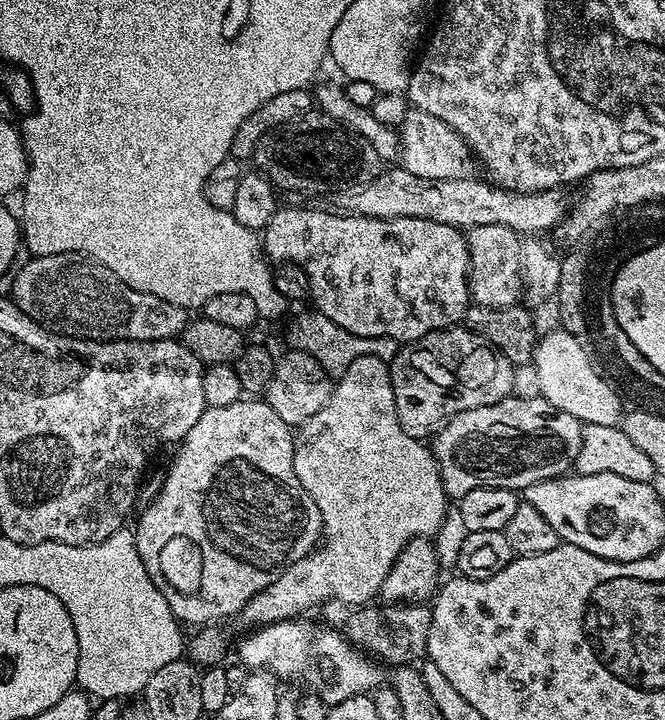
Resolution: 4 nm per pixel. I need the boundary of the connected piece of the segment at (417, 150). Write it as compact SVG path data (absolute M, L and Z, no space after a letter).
M424 106L409 107L408 113L402 118L398 133L398 160L411 174L426 179L462 179L472 172L474 156L468 144L454 129L446 126L444 117L437 116L435 111Z

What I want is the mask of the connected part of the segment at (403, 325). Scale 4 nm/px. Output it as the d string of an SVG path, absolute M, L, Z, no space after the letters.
M277 207L269 222L262 229L262 248L267 259L285 260L288 264L300 268L308 288L312 291L315 307L326 318L330 318L338 326L345 328L358 336L388 336L399 342L411 342L422 338L431 332L459 325L464 318L464 310L470 303L468 290L468 242L465 233L454 225L444 225L438 222L423 220L416 217L394 217L391 220L381 220L378 217L362 217L343 215L335 210L323 212L320 208L284 208Z

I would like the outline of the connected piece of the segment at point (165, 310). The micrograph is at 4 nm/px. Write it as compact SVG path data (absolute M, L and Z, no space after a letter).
M75 252L28 258L12 284L10 296L32 320L37 320L39 324L61 336L74 336L81 340L171 340L181 335L190 319L189 313L181 304L166 302L154 294L132 288L119 280L105 264L99 264L97 260Z

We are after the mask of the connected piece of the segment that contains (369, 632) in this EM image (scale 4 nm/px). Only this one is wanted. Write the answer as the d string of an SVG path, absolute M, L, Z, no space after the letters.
M380 602L377 608L372 607L356 606L349 611L352 613L345 618L342 627L344 639L354 649L388 666L408 666L419 661L428 646L431 607L420 602Z

